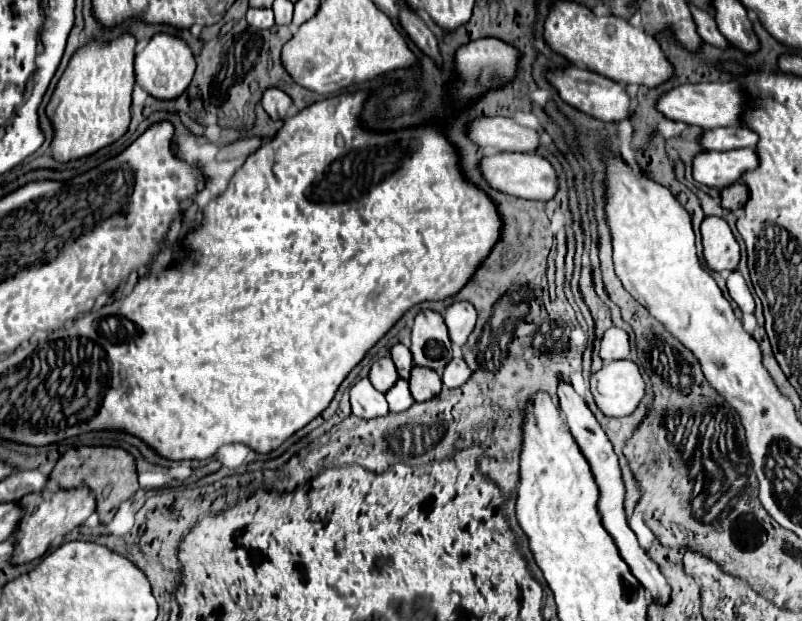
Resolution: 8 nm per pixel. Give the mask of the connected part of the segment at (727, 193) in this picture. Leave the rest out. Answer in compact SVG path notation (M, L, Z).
M731 184L731 186L721 190L721 206L725 210L731 210L731 212L741 210L745 206L747 198L749 198L749 194L747 194L747 188L743 184Z

